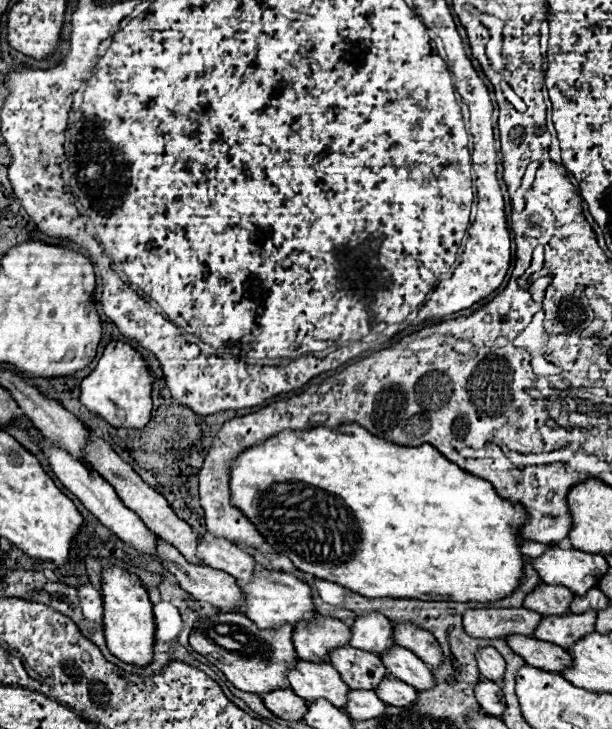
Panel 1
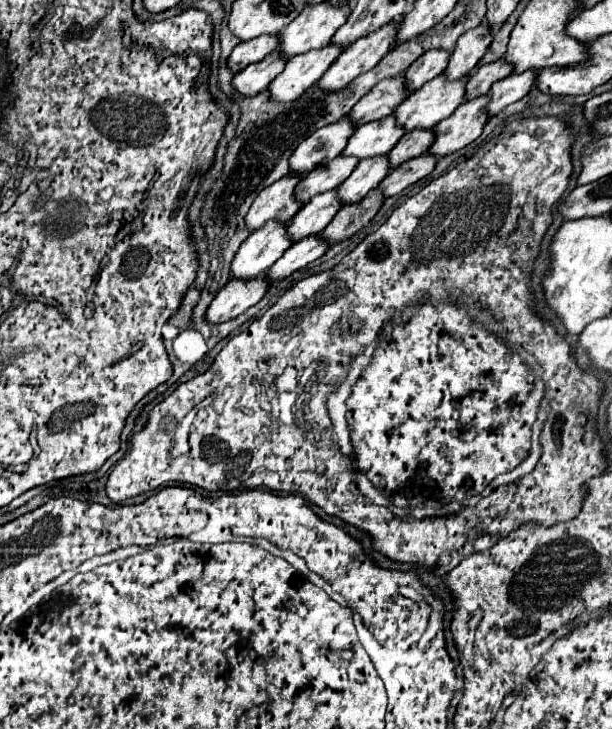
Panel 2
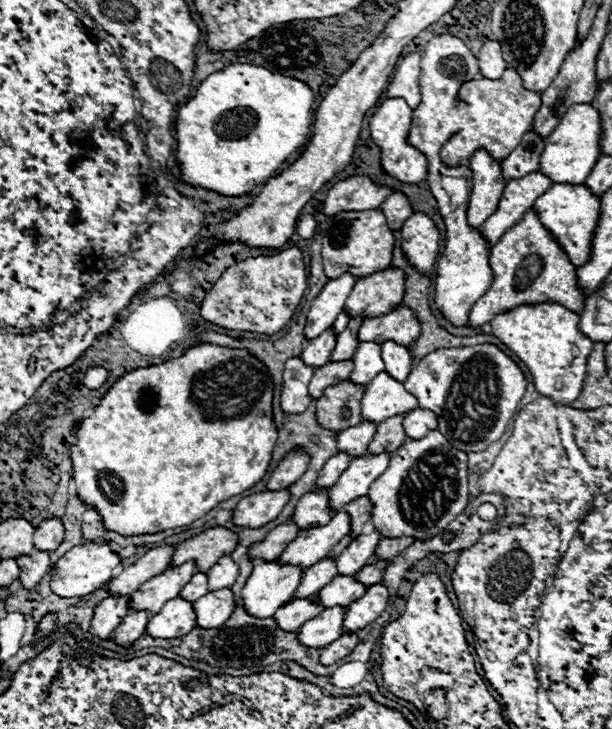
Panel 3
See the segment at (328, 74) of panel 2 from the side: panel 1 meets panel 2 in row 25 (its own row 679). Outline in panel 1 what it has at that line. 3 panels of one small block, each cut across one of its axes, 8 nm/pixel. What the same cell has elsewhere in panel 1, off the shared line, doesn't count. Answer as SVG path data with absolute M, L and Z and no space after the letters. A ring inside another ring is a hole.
M386 680L382 688L376 688L376 694L390 706L410 706L418 700L416 688L410 688L410 684L402 684L402 680Z

